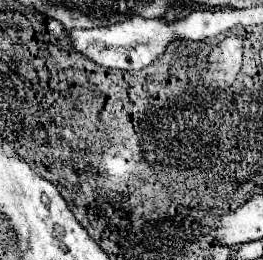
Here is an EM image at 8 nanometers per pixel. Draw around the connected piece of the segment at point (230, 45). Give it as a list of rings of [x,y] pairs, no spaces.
[[[226,37],[210,53],[210,69],[202,73],[202,83],[208,89],[232,85],[236,73],[242,65],[242,39]]]

